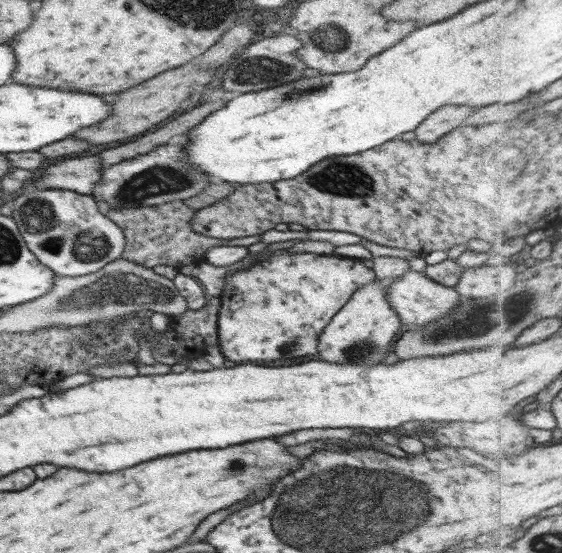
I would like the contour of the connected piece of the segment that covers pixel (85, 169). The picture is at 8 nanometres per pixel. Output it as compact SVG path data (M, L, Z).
M88 156L71 159L61 159L52 163L43 171L42 177L38 177L29 188L44 188L46 190L70 190L76 194L89 195L94 185L100 181L100 169L98 156Z

